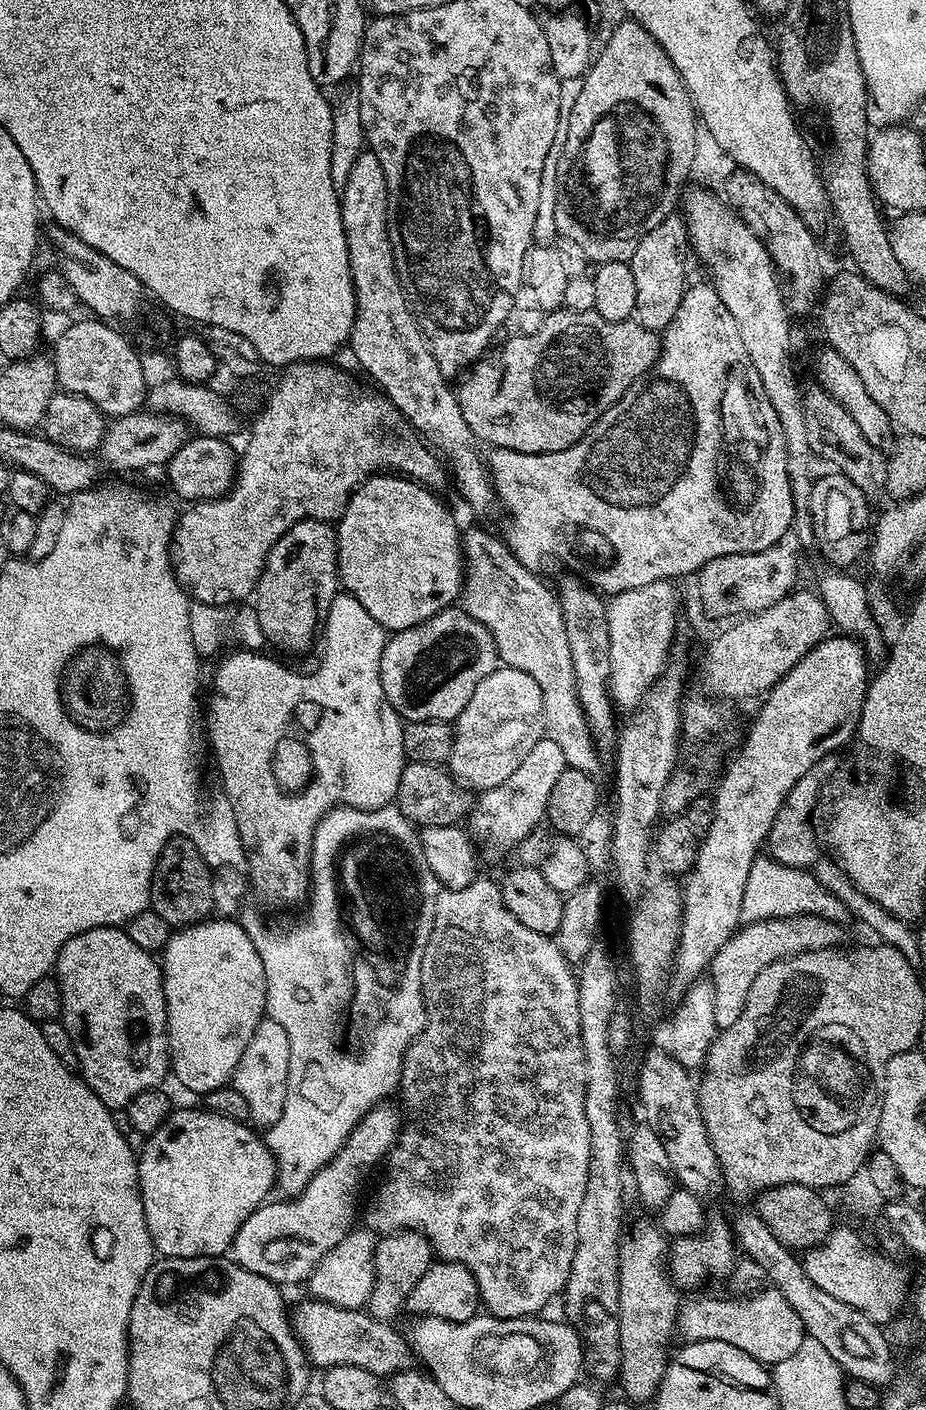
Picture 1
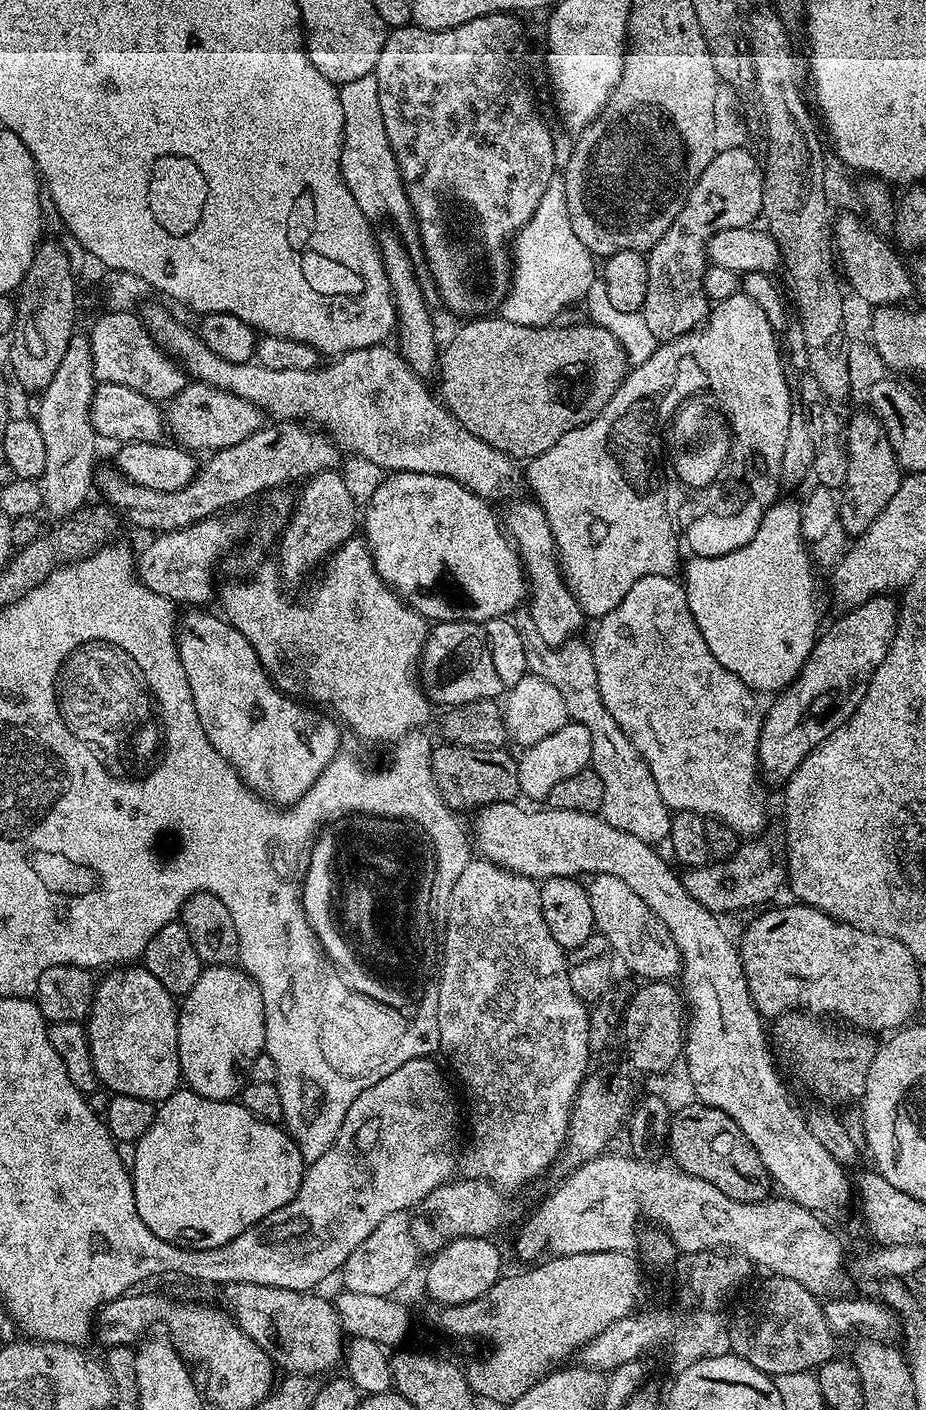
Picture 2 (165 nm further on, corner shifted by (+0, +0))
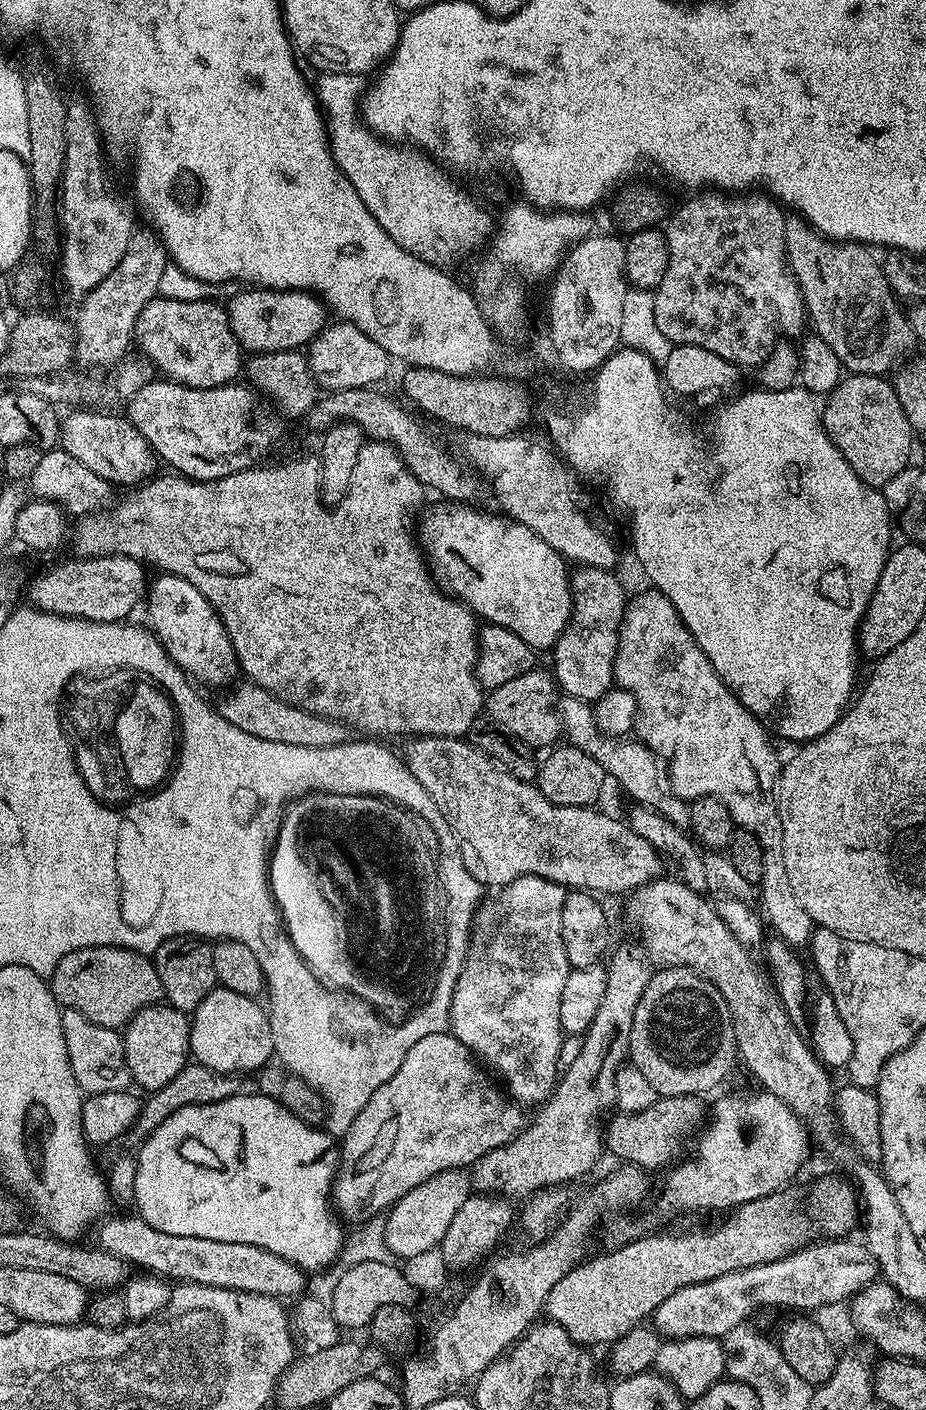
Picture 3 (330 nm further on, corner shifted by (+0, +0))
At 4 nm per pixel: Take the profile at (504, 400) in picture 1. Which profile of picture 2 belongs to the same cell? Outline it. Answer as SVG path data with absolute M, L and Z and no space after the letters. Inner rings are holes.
M500 314L461 323L450 346L438 356L439 399L460 427L517 461L527 462L550 450L562 434L570 434L570 430L590 422L600 413L630 368L618 338L600 325L583 323L569 328L531 328L506 321Z

